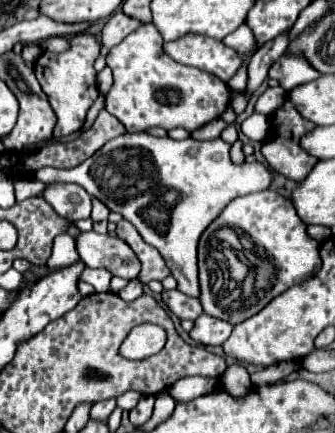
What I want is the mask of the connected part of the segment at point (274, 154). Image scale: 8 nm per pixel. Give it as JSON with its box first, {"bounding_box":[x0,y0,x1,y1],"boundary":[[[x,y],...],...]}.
{"bounding_box":[261,101,317,181],"boundary":[[[285,101],[275,111],[275,115],[271,117],[271,125],[273,135],[277,135],[277,139],[267,141],[261,149],[267,163],[281,175],[287,175],[293,181],[301,181],[313,169],[317,159],[305,155],[297,139],[301,139],[315,125],[303,119],[289,101]]]}

